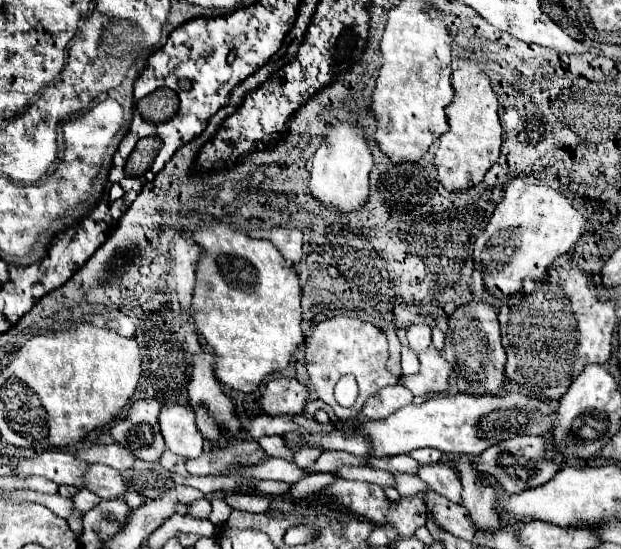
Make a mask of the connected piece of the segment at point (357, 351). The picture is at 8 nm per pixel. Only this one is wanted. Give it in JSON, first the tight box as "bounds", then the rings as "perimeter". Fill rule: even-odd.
{"bounds":[305,316,399,420],"perimeter":[[[335,316],[335,318],[319,322],[313,330],[313,336],[307,340],[305,358],[307,358],[307,372],[309,372],[309,378],[311,378],[311,384],[313,384],[317,398],[323,400],[325,404],[329,404],[339,420],[355,418],[363,410],[365,402],[371,396],[375,396],[381,388],[399,384],[399,376],[391,374],[387,368],[389,344],[387,344],[385,332],[373,324],[361,322],[357,318]],[[345,374],[353,374],[359,384],[359,396],[351,408],[339,406],[333,398],[333,388],[335,388],[337,380]]]}

